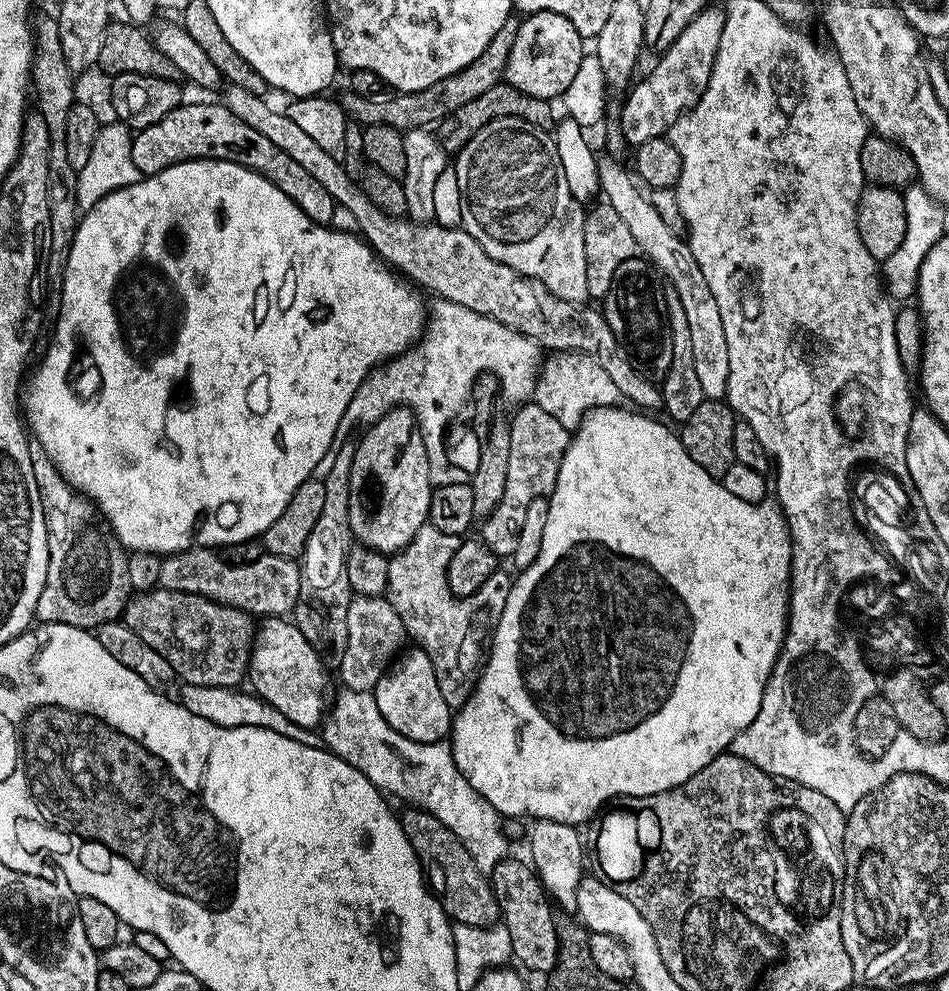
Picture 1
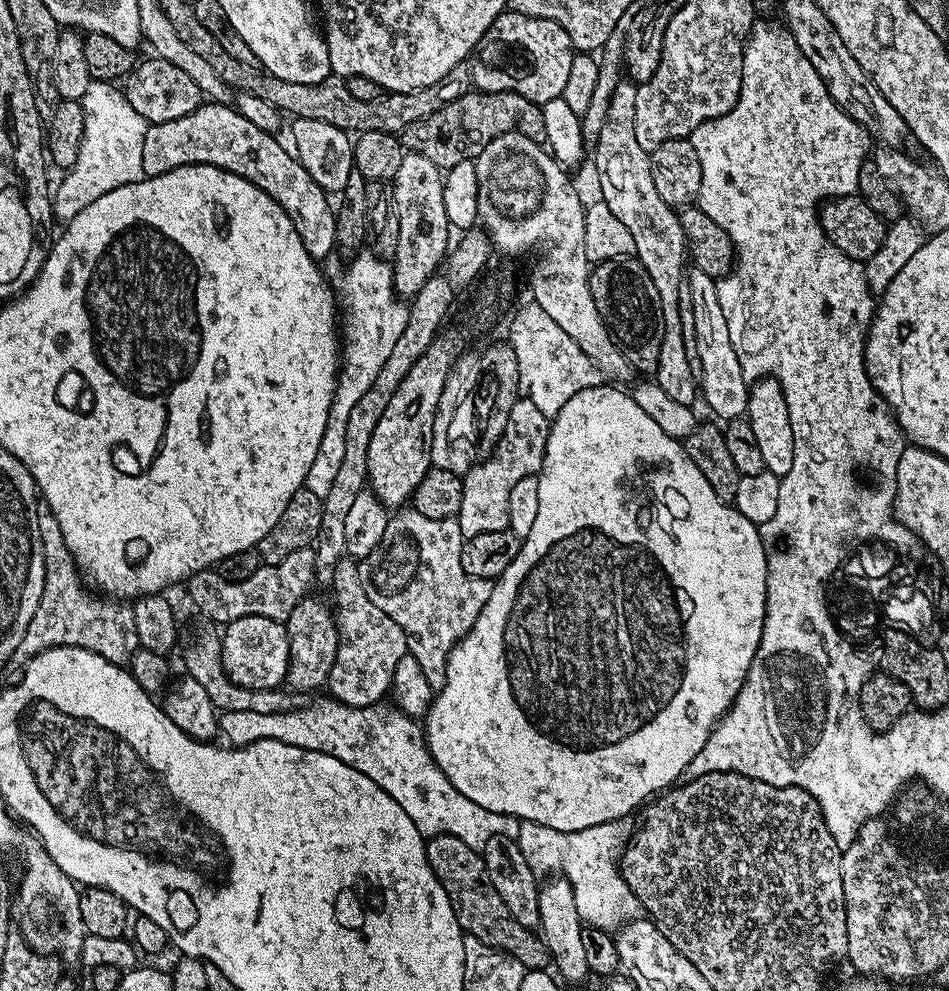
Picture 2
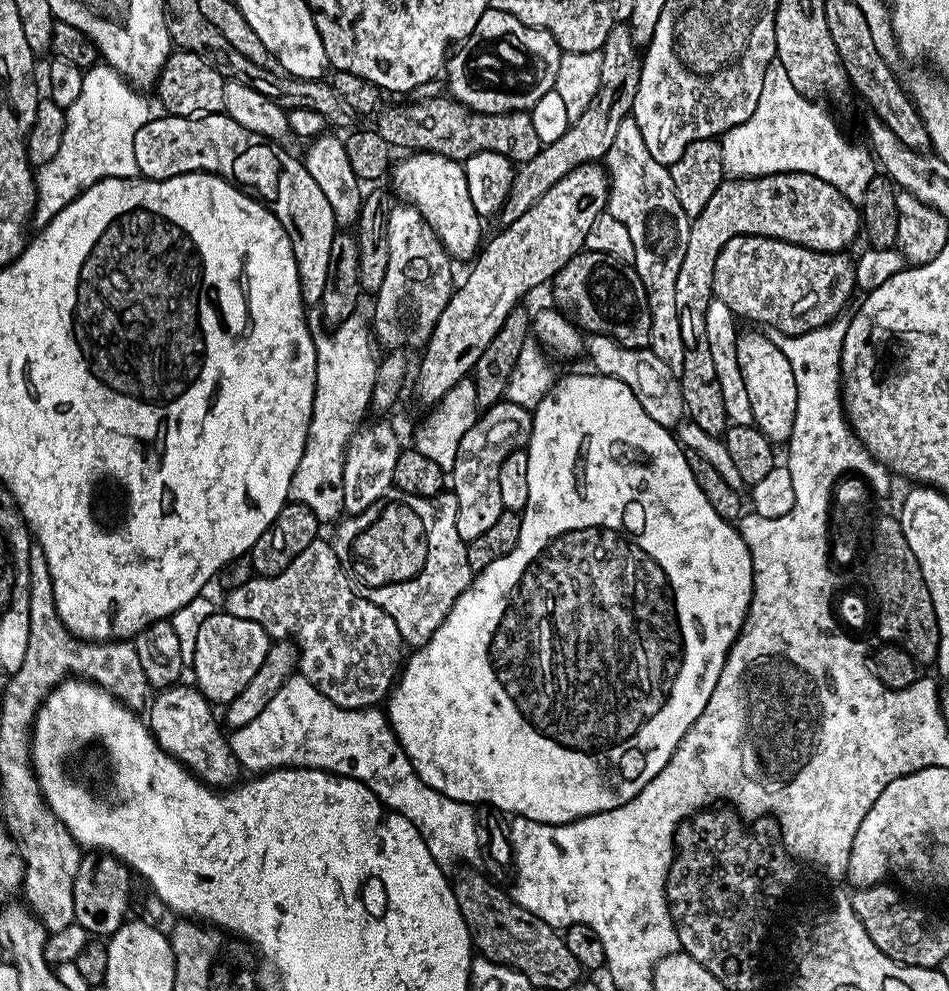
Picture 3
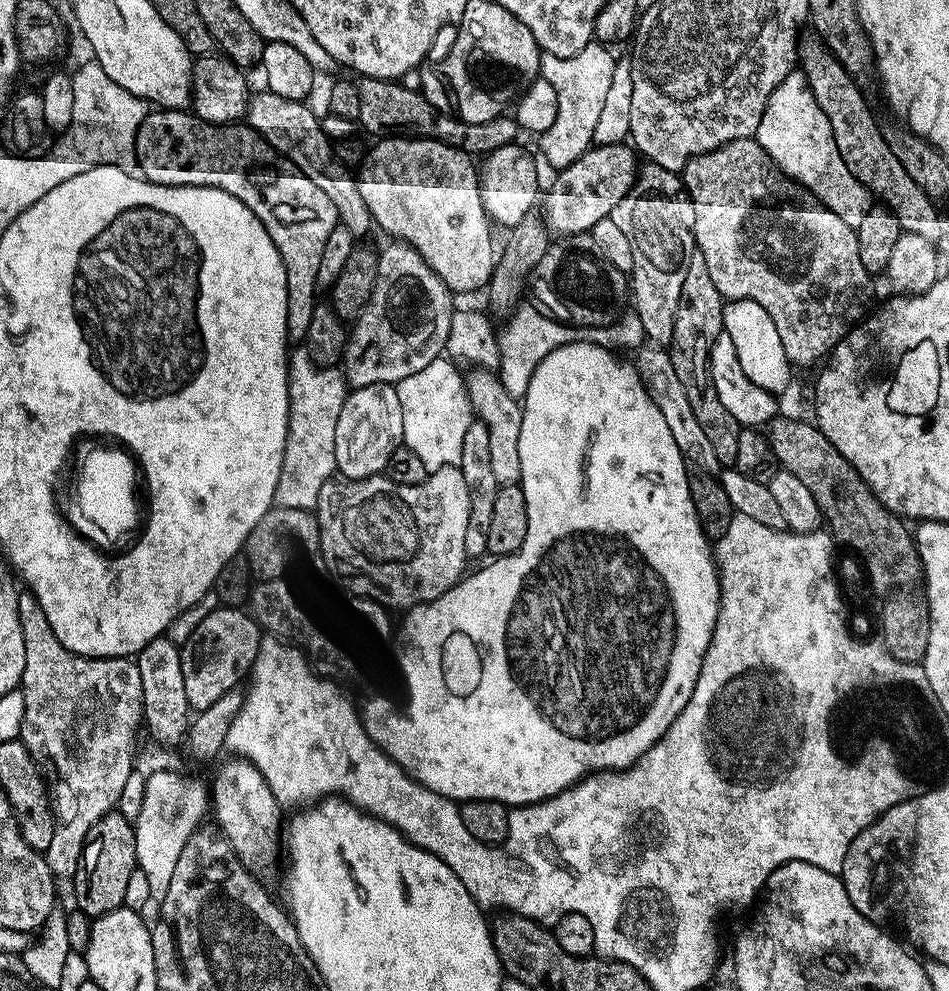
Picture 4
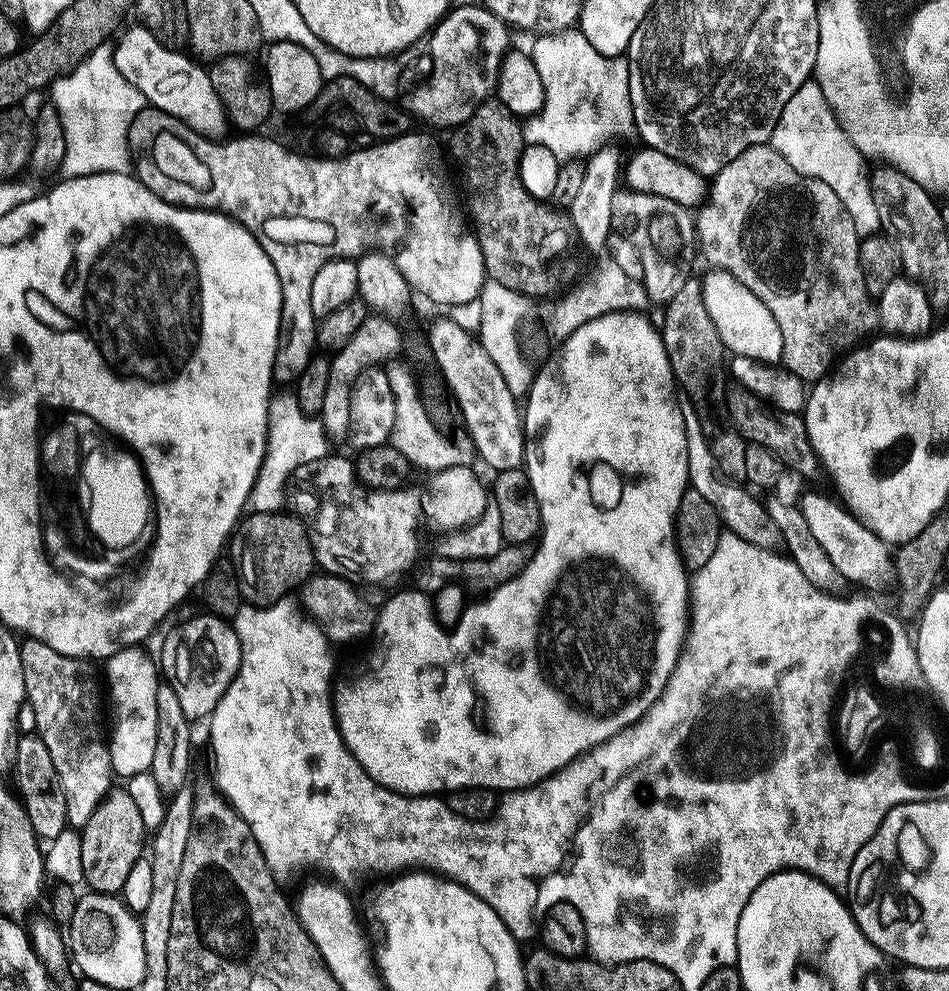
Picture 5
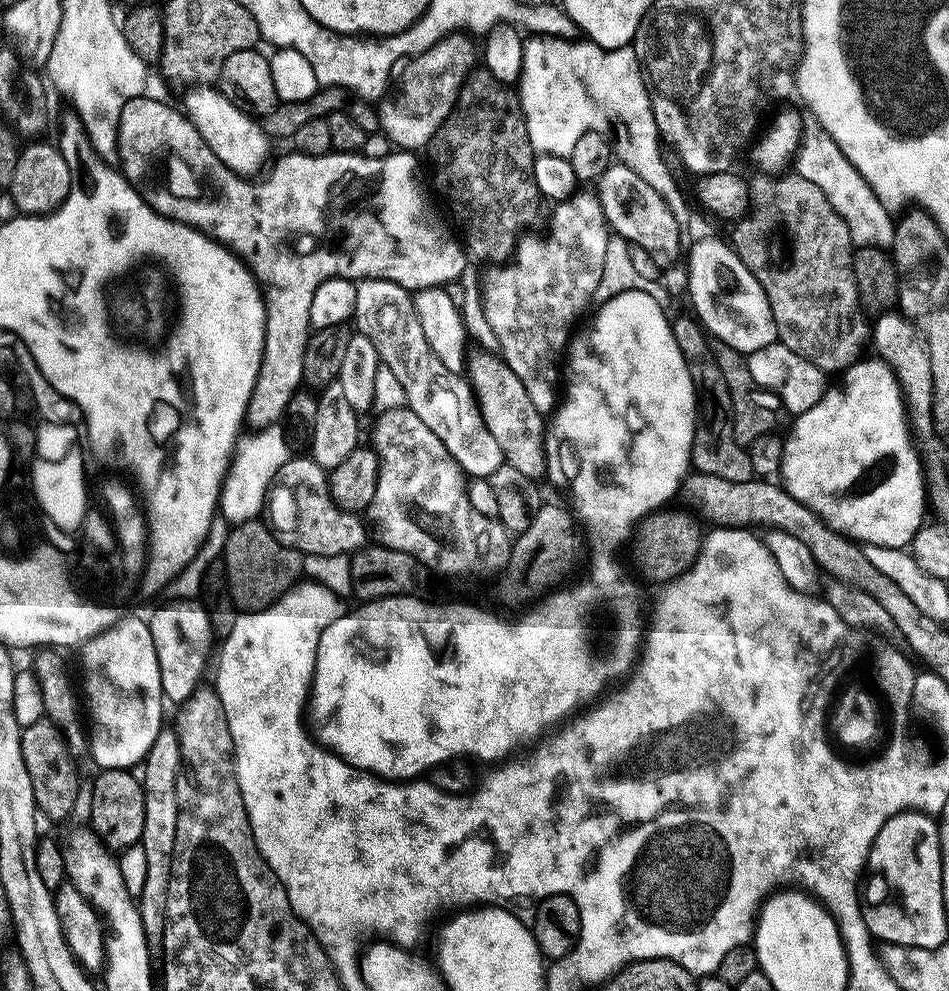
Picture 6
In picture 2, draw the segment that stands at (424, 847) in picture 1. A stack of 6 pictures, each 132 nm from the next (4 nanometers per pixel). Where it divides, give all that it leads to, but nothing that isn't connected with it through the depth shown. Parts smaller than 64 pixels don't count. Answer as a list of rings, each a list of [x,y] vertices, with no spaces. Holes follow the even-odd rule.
[[[450,834],[434,836],[427,841],[428,861],[438,882],[442,882],[442,890],[446,890],[446,898],[450,898],[450,906],[454,906],[460,929],[465,934],[486,942],[486,946],[500,948],[506,954],[518,958],[525,970],[543,969],[546,964],[543,939],[533,929],[514,922],[502,898],[498,898],[498,890],[494,890],[490,882],[483,855],[477,849],[475,852],[466,841],[464,836]]]

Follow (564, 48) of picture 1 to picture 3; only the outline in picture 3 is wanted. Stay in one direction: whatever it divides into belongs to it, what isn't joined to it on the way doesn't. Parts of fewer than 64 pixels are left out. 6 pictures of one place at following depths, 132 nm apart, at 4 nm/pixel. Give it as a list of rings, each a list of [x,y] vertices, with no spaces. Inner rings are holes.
[[[489,6],[482,18],[478,18],[478,26],[474,26],[470,35],[451,53],[446,64],[446,88],[451,99],[487,116],[507,112],[528,112],[536,105],[538,98],[542,98],[542,94],[555,89],[561,55],[558,42],[546,30],[526,26],[518,18],[514,18],[514,14],[506,14]]]

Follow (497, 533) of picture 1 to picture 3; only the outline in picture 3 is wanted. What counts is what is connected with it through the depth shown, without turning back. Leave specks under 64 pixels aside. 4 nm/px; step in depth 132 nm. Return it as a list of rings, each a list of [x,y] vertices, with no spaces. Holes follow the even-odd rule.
[[[501,399],[496,404],[492,404],[485,407],[483,411],[479,413],[474,422],[474,426],[470,426],[470,430],[466,430],[465,436],[462,438],[462,442],[458,442],[458,454],[454,458],[454,466],[450,473],[450,492],[455,496],[458,502],[458,534],[465,542],[478,538],[478,534],[483,534],[485,530],[490,530],[490,526],[494,526],[494,522],[498,522],[498,518],[506,509],[502,506],[502,494],[498,490],[498,472],[502,470],[502,462],[506,462],[506,458],[510,453],[523,449],[527,445],[530,434],[532,433],[532,412],[529,409],[523,408],[519,404],[512,402],[508,399]]]

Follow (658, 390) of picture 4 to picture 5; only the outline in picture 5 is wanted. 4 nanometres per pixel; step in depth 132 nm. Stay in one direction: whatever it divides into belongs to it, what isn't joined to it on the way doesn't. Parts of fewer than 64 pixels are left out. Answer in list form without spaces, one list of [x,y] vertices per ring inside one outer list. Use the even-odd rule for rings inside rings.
[[[687,398],[681,399],[679,405],[686,432],[686,462],[688,463],[690,487],[698,490],[698,494],[702,494],[704,504],[711,511],[713,508],[724,519],[723,527],[727,531],[746,538],[746,542],[754,542],[756,546],[773,550],[779,549],[782,544],[780,531],[778,526],[774,526],[774,520],[768,516],[767,507],[761,501],[759,504],[751,496],[753,493],[743,483],[731,480],[729,476],[722,474],[718,462],[714,462],[714,454],[710,450],[708,440],[705,438],[702,426],[698,422],[698,414],[694,414],[694,406]]]

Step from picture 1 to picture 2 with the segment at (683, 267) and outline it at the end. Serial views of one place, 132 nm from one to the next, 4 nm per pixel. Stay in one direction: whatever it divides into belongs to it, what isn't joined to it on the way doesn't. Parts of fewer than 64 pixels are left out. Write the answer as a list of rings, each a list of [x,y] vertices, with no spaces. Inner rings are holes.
[[[693,267],[686,276],[690,290],[690,302],[694,314],[694,349],[698,361],[698,392],[708,403],[708,408],[721,421],[739,420],[748,410],[749,381],[744,379],[742,366],[738,366],[738,354],[734,354],[734,342],[730,342],[730,329],[718,303],[716,280],[702,269]]]

